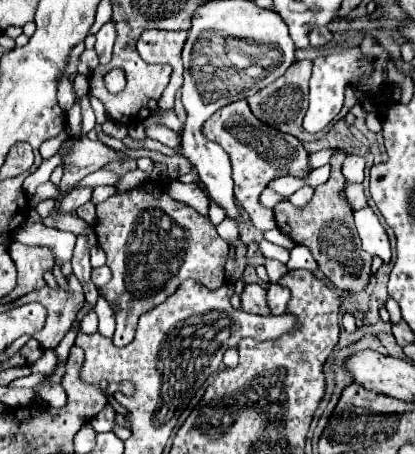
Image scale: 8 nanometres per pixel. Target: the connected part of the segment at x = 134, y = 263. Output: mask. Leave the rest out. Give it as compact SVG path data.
M134 187L98 203L96 235L108 257L106 265L112 269L112 279L100 293L108 303L120 307L114 337L128 337L128 341L132 341L138 315L166 301L186 279L196 279L212 291L226 283L224 265L230 245L216 233L208 217L172 199L166 191L154 197L144 187Z

